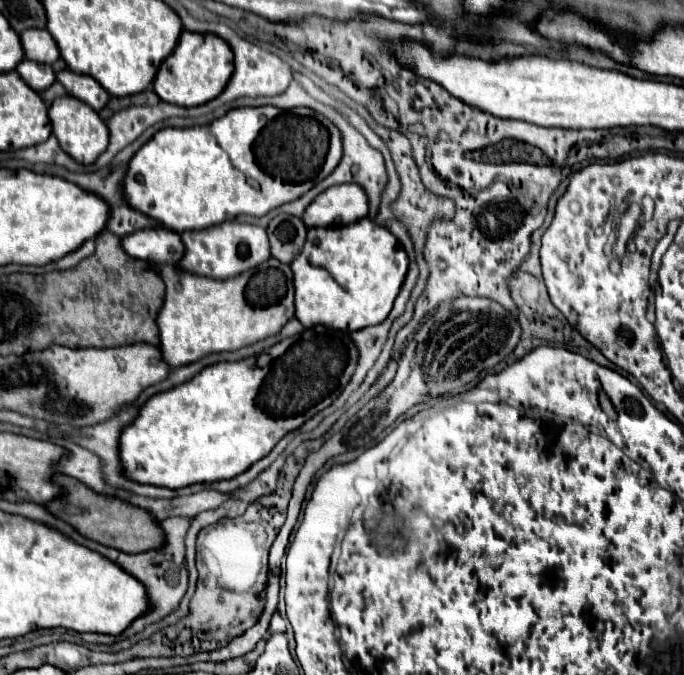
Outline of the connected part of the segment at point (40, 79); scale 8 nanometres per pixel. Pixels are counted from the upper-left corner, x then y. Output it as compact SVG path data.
M22 60L16 68L16 72L20 74L20 78L34 90L34 92L44 92L46 88L50 88L56 80L52 66L48 64L34 64L30 60Z

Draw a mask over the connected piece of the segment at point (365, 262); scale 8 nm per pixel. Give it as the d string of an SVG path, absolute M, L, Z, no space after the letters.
M362 218L340 228L310 228L306 244L290 268L296 294L294 314L304 328L326 324L342 332L356 332L380 324L390 314L408 270L408 258L386 228Z

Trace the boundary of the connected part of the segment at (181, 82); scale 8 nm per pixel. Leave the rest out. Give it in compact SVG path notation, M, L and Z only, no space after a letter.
M182 32L174 52L158 68L158 74L154 78L154 92L160 96L160 100L170 104L178 104L184 108L200 106L208 100L214 100L224 90L232 76L232 70L232 50L228 44L224 44L224 40L212 34Z

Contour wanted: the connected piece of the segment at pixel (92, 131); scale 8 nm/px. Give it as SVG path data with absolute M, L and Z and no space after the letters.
M60 96L52 102L48 116L50 116L50 124L52 124L52 134L58 138L60 148L70 158L74 158L78 164L92 164L106 150L108 128L88 104L76 100L74 96Z

